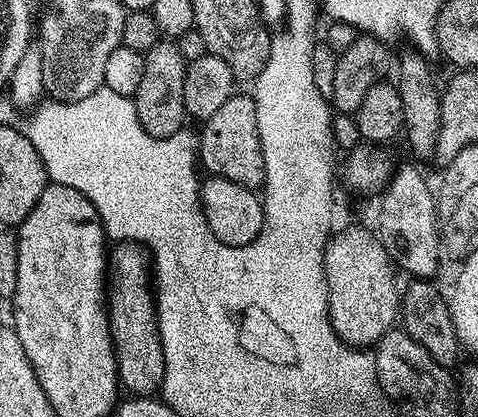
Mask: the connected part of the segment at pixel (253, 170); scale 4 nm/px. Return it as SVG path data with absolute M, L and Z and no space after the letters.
M234 95L203 122L199 129L199 165L206 174L226 177L254 191L265 184L265 160L259 143L257 112L252 96Z

